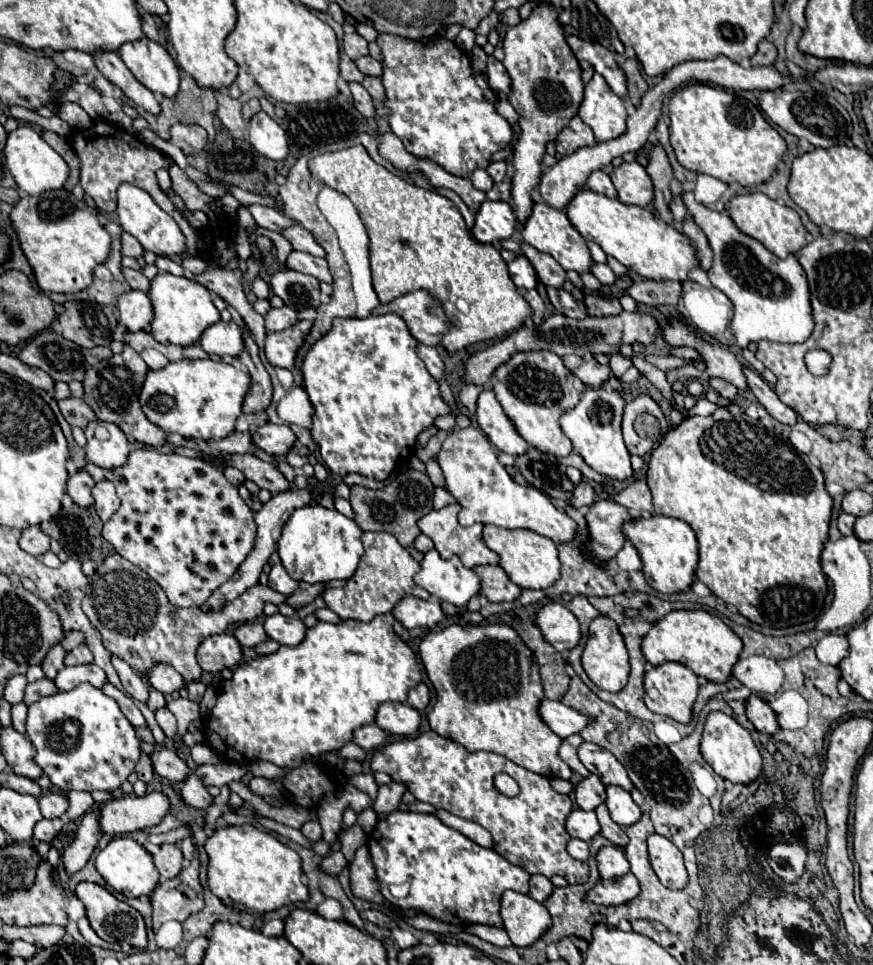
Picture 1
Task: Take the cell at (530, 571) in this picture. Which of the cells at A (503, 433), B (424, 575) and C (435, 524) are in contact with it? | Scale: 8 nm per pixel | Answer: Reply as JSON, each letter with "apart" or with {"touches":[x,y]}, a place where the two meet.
{"A":"apart","B":"apart","C":{"touches":[489,547]}}

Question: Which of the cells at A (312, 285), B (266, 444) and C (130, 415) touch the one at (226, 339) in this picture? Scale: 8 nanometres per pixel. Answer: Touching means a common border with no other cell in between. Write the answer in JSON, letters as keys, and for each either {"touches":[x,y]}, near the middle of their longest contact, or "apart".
{"A":"apart","B":"apart","C":"apart"}

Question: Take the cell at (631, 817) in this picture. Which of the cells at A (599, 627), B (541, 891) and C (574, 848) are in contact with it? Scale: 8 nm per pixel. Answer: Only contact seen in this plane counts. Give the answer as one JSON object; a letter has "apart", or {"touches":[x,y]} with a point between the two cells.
{"A":"apart","B":"apart","C":"apart"}

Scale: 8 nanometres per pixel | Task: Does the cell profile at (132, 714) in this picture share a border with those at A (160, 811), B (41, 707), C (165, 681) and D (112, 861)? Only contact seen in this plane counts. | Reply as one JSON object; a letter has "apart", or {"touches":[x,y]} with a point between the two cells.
{"A":"apart","B":{"touches":[119,707]},"C":"apart","D":"apart"}

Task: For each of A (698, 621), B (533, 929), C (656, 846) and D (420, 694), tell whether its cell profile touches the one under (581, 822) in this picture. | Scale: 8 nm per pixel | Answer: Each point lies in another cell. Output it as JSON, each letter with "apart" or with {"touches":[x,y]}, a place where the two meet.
{"A":"apart","B":"apart","C":"apart","D":"apart"}

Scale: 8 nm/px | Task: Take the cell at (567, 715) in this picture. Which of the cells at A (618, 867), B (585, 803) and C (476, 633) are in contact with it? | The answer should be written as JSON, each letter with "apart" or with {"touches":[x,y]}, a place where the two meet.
{"A":"apart","B":"apart","C":{"touches":[545,722]}}

